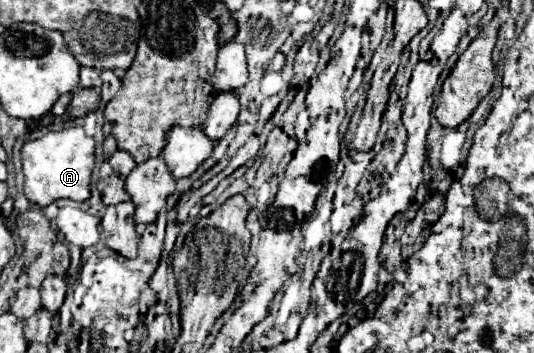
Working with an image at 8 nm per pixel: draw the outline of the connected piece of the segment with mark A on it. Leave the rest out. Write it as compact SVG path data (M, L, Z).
M72 126L60 132L48 132L38 140L30 140L22 148L24 194L30 202L48 206L58 198L84 202L90 198L90 176L96 162L96 142L82 126Z

